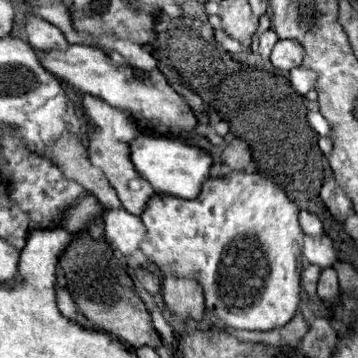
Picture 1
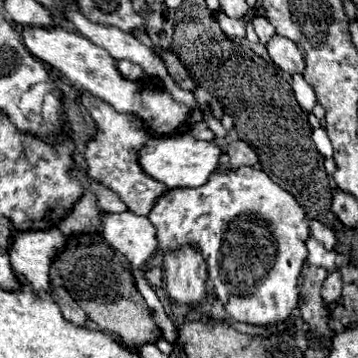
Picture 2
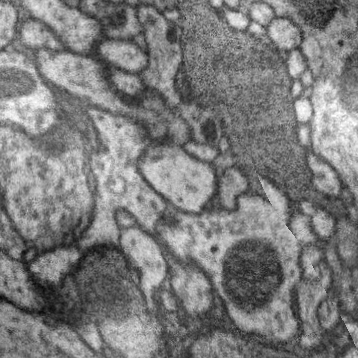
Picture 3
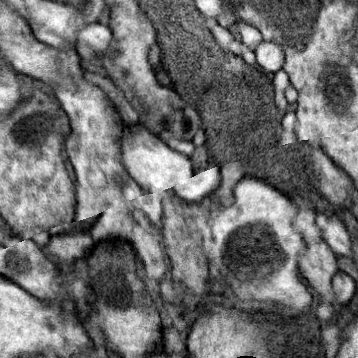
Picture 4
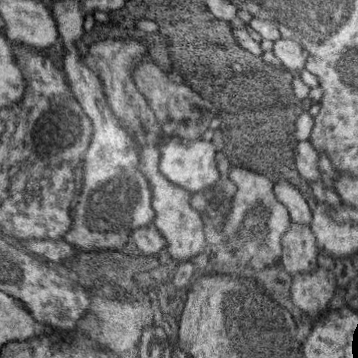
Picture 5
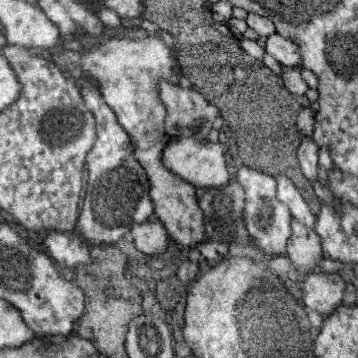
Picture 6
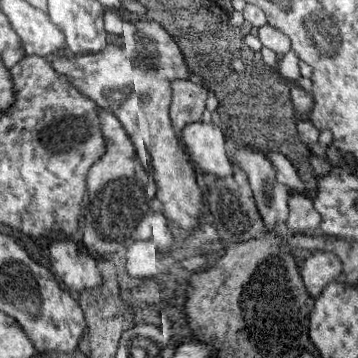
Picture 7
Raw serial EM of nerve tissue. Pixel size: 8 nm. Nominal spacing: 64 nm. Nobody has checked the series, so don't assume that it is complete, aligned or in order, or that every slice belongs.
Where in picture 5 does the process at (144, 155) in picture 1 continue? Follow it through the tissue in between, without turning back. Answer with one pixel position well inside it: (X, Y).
(193, 165)

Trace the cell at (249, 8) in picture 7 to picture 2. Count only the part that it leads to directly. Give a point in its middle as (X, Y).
(263, 28)

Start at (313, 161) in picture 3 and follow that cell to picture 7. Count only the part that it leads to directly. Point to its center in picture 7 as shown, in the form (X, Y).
(308, 135)

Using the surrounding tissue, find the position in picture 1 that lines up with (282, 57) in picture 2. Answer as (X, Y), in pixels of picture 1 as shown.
(281, 58)

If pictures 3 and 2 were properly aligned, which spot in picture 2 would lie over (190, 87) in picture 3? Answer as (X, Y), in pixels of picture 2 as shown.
(187, 67)

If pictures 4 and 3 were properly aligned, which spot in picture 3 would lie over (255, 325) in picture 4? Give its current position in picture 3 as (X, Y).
(250, 345)

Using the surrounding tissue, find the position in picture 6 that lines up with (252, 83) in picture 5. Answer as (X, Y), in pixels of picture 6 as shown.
(251, 83)

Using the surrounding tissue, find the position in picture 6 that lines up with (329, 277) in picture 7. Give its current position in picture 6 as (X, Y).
(335, 295)

